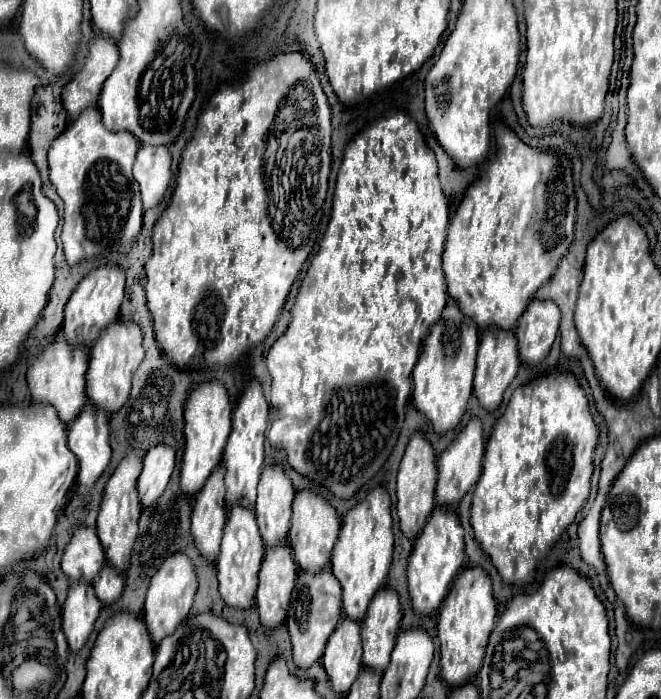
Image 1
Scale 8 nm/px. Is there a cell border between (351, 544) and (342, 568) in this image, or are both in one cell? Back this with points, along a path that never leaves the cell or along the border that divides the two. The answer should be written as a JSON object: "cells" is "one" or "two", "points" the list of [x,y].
{"cells":"one","points":[[346,556]]}

